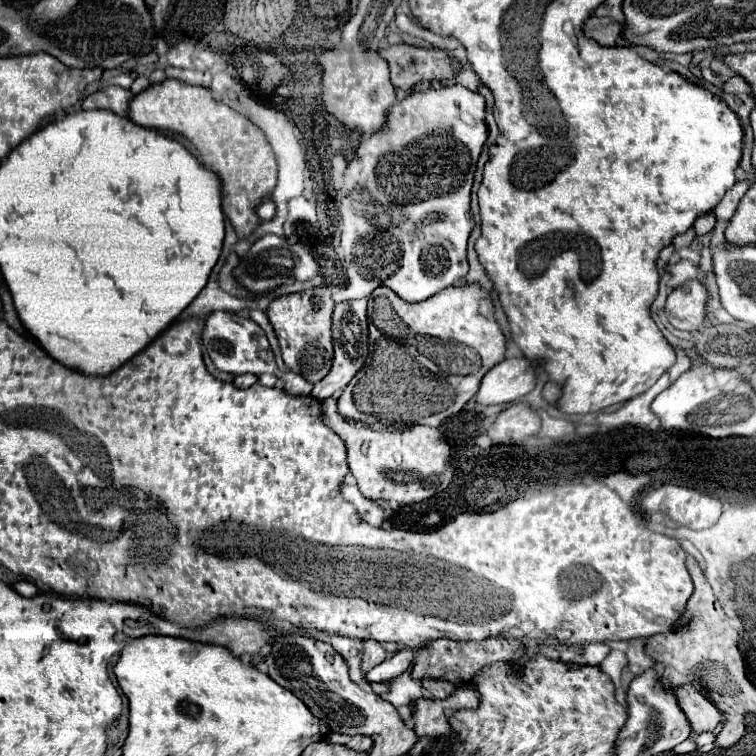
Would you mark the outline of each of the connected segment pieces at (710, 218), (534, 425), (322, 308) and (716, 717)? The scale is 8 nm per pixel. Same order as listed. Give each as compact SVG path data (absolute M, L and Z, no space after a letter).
M706 212L704 216L700 216L696 222L694 222L694 228L696 228L696 234L700 236L700 234L706 234L706 232L710 232L712 228L714 228L714 224L716 224L716 218L714 218L714 212Z
M512 404L502 410L488 430L492 444L520 444L540 430L540 416L526 404Z
M326 286L322 288L310 288L298 294L286 294L270 302L268 306L268 318L272 320L272 328L276 332L276 338L280 342L282 360L288 366L288 370L300 374L310 384L320 382L330 366L332 366L332 310L334 302L330 298L330 290Z
M682 684L676 688L676 696L680 708L688 716L696 734L700 732L714 732L720 724L722 716L714 704L710 704L692 684Z

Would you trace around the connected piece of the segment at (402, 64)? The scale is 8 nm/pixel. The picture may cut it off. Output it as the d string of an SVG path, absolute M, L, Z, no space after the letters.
M394 44L382 50L382 58L390 64L394 88L410 90L418 84L450 80L460 74L462 66L442 48L420 48L410 44Z

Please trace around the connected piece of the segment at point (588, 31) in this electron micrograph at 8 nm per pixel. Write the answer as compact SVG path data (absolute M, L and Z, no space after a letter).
M590 16L586 20L586 24L582 26L584 30L584 36L596 40L598 44L602 46L614 46L618 40L620 40L620 32L622 32L622 24L610 20L610 18L596 18L596 16Z

